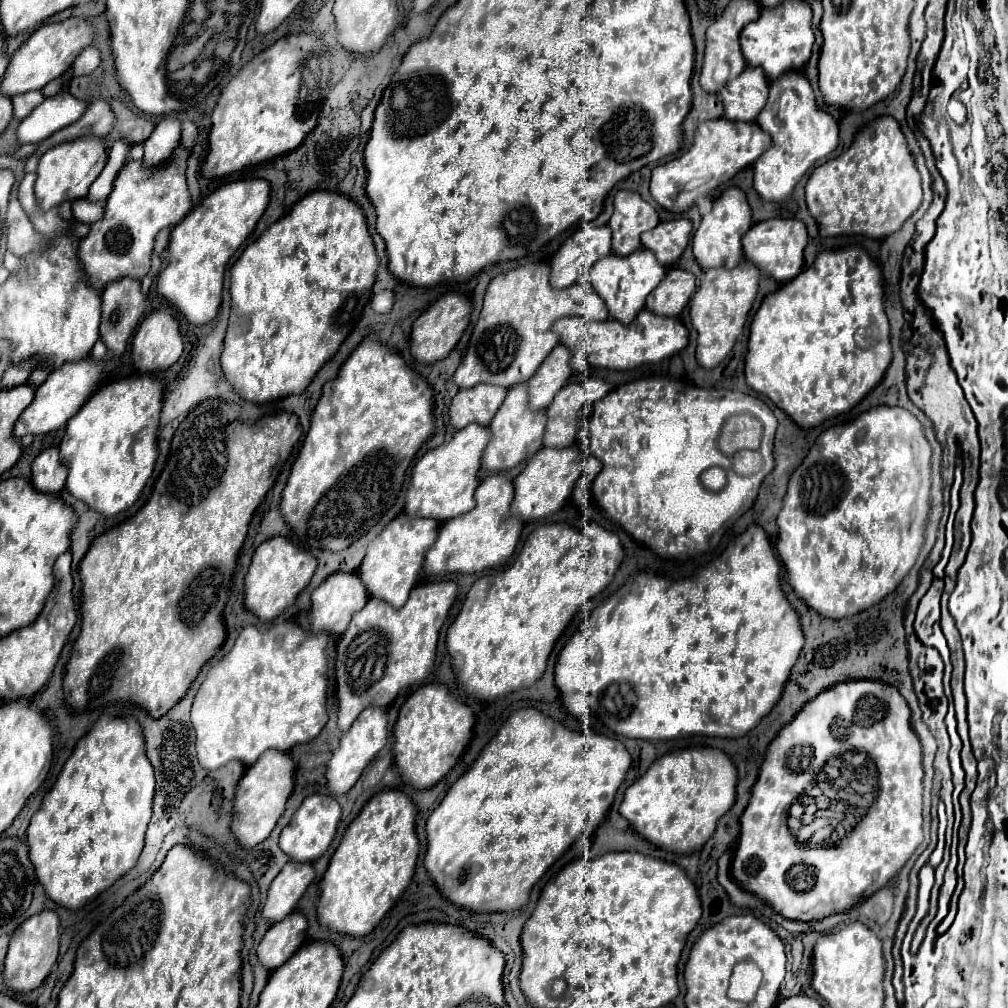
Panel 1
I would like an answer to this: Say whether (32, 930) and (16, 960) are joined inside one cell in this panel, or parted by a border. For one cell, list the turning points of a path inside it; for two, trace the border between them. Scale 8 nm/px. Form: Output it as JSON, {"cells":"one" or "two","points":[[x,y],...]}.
{"cells":"one","points":[[17,945]]}

